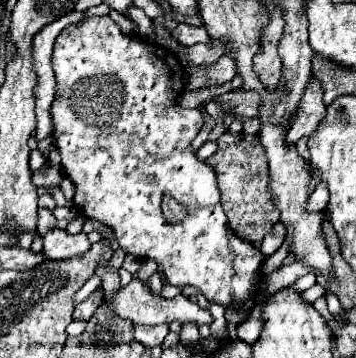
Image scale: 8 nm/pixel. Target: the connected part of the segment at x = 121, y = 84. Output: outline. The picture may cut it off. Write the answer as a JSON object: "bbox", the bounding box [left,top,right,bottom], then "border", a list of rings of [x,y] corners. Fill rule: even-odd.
{"bbox":[52,16,264,320],"border":[[[102,16],[102,18],[90,18],[82,24],[74,24],[74,26],[68,26],[60,32],[60,36],[56,38],[54,43],[54,54],[52,54],[52,68],[54,68],[54,74],[56,74],[56,98],[52,102],[52,122],[54,122],[54,130],[52,130],[52,136],[56,140],[56,148],[58,152],[62,154],[62,170],[66,172],[66,176],[74,182],[76,186],[76,194],[74,194],[74,204],[92,220],[98,220],[102,224],[106,224],[120,248],[126,250],[126,254],[132,254],[136,258],[142,258],[142,260],[154,260],[156,264],[162,266],[164,274],[166,274],[166,280],[168,284],[172,286],[196,286],[210,302],[216,302],[216,304],[222,304],[224,308],[236,308],[236,310],[242,310],[244,312],[244,320],[248,318],[248,312],[244,310],[246,306],[246,300],[250,300],[254,296],[254,292],[258,292],[258,284],[262,284],[262,276],[260,276],[260,266],[264,262],[264,254],[260,250],[256,250],[250,242],[246,240],[240,240],[228,226],[228,218],[220,206],[220,190],[216,186],[216,174],[214,170],[206,164],[206,162],[200,162],[196,158],[196,154],[192,152],[192,146],[190,142],[194,140],[194,136],[200,132],[202,128],[202,112],[200,110],[188,110],[188,108],[182,108],[176,104],[176,98],[178,94],[184,90],[184,70],[180,66],[180,60],[168,50],[156,46],[156,44],[150,44],[146,42],[144,38],[138,38],[138,36],[130,36],[130,34],[122,34],[118,24],[110,18],[110,16]],[[164,194],[170,194],[174,196],[180,204],[184,204],[190,214],[180,222],[180,224],[168,224],[162,216],[162,210],[160,210],[160,204],[162,204],[162,196]]]}

